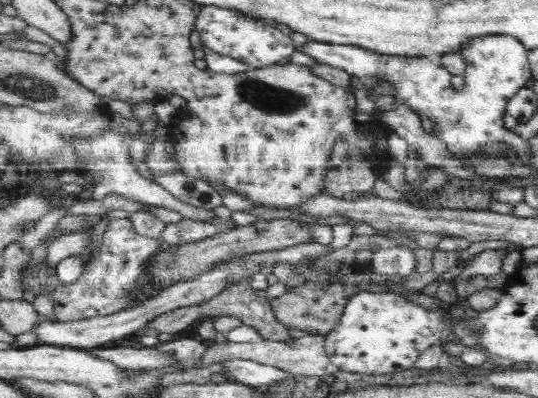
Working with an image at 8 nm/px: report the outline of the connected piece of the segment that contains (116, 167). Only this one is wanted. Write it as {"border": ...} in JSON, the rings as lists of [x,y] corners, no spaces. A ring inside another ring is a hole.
{"border":[[[103,131],[91,139],[76,139],[71,137],[67,145],[75,150],[79,167],[75,170],[82,172],[86,177],[93,179],[89,196],[94,199],[103,199],[109,193],[117,193],[123,197],[152,206],[164,207],[179,212],[183,218],[195,221],[215,221],[215,212],[192,205],[187,205],[171,195],[161,185],[149,180],[137,172],[135,165],[129,161],[129,139],[118,131]]]}

